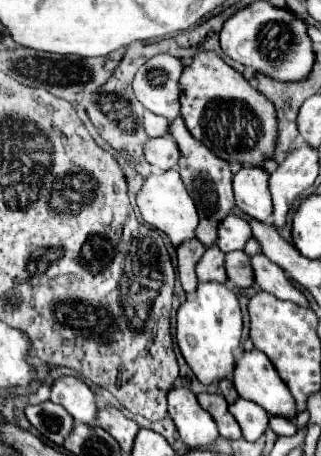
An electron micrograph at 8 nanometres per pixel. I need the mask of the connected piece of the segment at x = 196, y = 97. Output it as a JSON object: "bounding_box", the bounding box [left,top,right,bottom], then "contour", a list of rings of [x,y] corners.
{"bounding_box":[180,51,278,165],"contour":[[[200,51],[180,77],[180,105],[182,119],[188,131],[200,143],[224,161],[238,161],[242,165],[262,165],[272,159],[278,137],[278,119],[274,105],[260,95],[242,73],[226,65],[216,53]]]}

